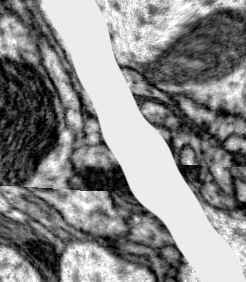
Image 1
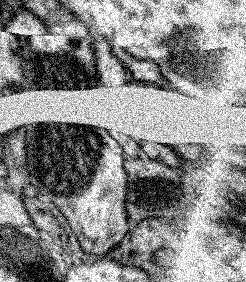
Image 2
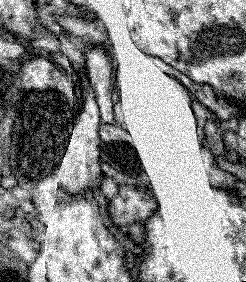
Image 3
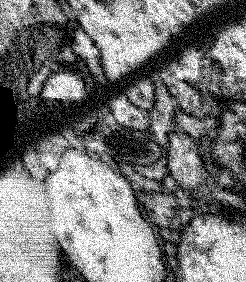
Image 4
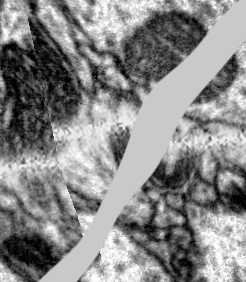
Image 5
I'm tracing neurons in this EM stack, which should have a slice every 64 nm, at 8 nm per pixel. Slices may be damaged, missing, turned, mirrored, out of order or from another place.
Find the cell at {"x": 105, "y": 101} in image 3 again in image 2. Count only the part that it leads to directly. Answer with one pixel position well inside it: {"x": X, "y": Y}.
{"x": 113, "y": 73}

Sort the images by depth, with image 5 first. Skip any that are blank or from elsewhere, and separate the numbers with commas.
5, 1, 2, 3, 4

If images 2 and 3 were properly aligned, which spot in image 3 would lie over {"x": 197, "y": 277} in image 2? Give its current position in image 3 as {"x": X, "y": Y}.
{"x": 164, "y": 267}

